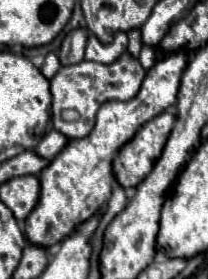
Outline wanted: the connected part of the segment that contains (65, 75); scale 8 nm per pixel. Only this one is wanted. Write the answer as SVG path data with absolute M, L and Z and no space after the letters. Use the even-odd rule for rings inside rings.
M124 53L124 57L120 57L118 61L114 61L112 65L96 65L94 61L82 61L78 65L68 65L68 67L60 67L60 71L50 79L50 93L52 93L52 123L54 129L62 135L66 135L68 139L78 139L78 137L86 137L92 127L94 127L94 117L96 111L102 103L110 101L110 99L118 99L118 101L128 101L132 99L144 79L146 71L142 69L138 59L132 59L128 53ZM62 109L74 109L80 113L80 119L74 123L66 123L60 117Z

